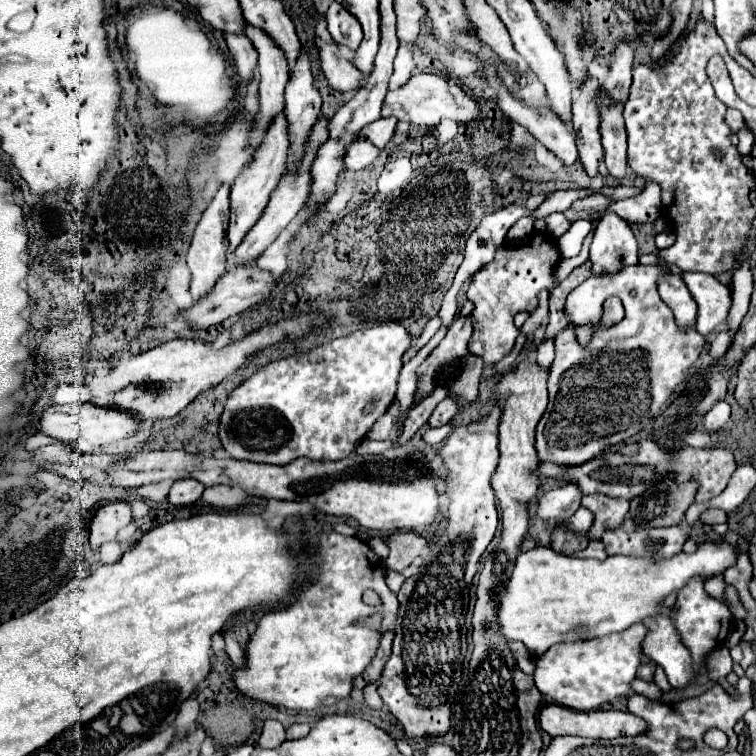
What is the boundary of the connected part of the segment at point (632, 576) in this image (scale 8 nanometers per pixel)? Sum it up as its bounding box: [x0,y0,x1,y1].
[496,542,736,656]

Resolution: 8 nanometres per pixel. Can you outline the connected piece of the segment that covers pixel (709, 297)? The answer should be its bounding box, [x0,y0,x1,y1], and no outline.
[684,272,732,336]

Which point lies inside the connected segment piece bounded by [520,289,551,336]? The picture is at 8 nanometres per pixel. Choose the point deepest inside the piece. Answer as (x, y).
(540, 316)

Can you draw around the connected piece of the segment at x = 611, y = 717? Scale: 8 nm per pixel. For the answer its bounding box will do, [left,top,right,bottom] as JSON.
[538,704,646,738]

